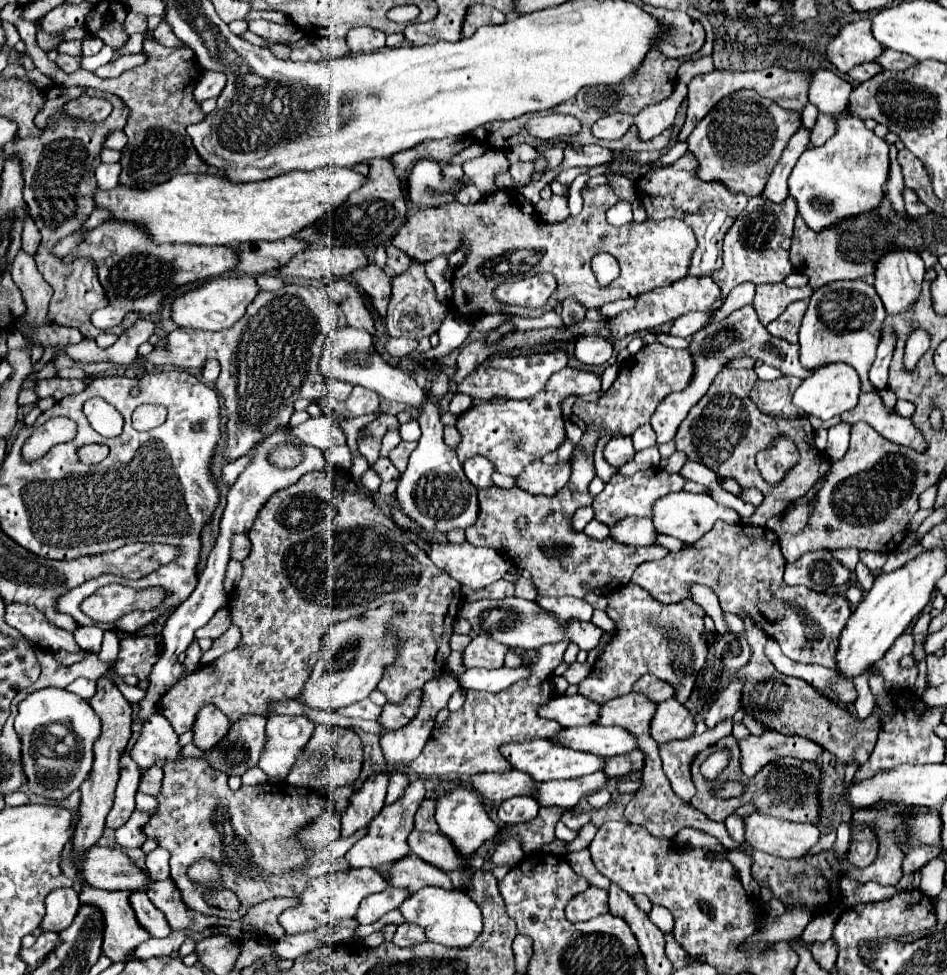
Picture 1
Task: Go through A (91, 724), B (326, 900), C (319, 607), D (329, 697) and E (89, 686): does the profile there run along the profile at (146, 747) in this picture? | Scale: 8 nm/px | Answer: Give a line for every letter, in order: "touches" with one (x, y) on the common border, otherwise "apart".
A: apart
B: apart
C: touches (169, 722)
D: apart
E: apart

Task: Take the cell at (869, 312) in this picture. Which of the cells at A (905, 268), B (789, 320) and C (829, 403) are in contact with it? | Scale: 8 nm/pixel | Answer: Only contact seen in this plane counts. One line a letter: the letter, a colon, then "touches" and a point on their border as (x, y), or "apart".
A: touches (880, 298)
B: touches (801, 322)
C: touches (849, 365)

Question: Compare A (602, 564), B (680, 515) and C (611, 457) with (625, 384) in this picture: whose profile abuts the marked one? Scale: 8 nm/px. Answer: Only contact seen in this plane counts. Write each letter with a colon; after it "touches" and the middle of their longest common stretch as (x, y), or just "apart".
A: touches (596, 426)
B: apart
C: touches (622, 435)

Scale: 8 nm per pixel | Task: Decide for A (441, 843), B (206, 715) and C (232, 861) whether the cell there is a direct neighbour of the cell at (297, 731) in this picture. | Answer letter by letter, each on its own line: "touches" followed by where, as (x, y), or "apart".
A: apart
B: apart
C: touches (277, 781)

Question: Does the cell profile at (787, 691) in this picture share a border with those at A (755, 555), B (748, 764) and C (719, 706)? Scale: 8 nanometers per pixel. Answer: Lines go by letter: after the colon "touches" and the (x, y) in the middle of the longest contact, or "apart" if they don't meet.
A: touches (756, 625)
B: touches (797, 735)
C: touches (741, 690)

